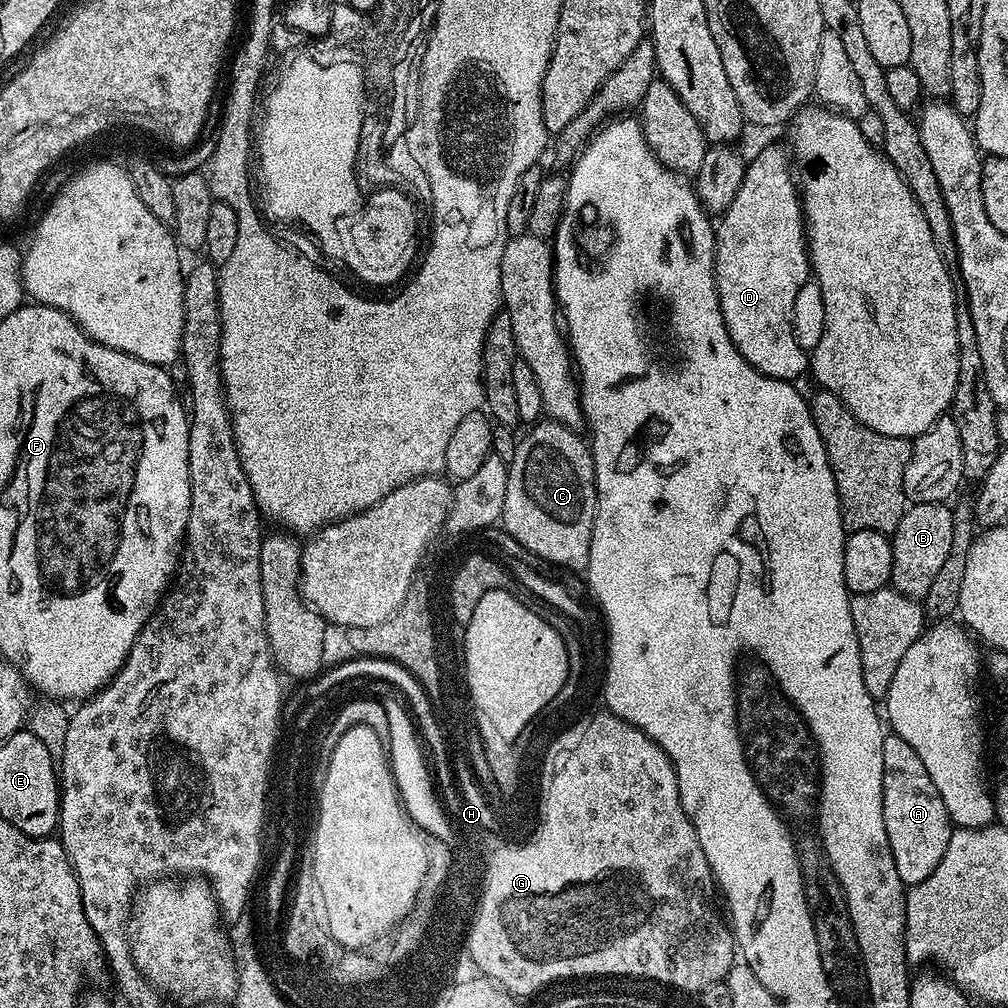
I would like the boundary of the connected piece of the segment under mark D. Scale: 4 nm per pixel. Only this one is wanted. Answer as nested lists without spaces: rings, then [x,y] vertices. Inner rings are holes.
[[[764,148],[757,154],[753,160],[747,161],[744,169],[744,177],[742,178],[742,186],[738,186],[738,194],[734,194],[734,202],[730,202],[730,206],[719,217],[716,229],[716,289],[718,290],[718,302],[722,310],[722,318],[726,322],[726,330],[728,336],[734,342],[734,346],[738,350],[738,354],[742,354],[742,358],[746,358],[746,362],[750,362],[750,366],[754,366],[762,374],[766,374],[770,378],[778,378],[779,380],[787,380],[789,382],[799,381],[799,376],[803,372],[807,373],[810,368],[810,356],[800,345],[800,340],[796,337],[796,332],[792,329],[792,315],[796,312],[796,299],[800,296],[800,291],[804,288],[804,283],[810,280],[810,265],[808,262],[808,242],[806,239],[806,225],[804,222],[804,209],[802,207],[802,192],[798,187],[798,180],[792,177],[792,168],[788,165],[790,156],[787,151],[784,152],[780,148]]]

